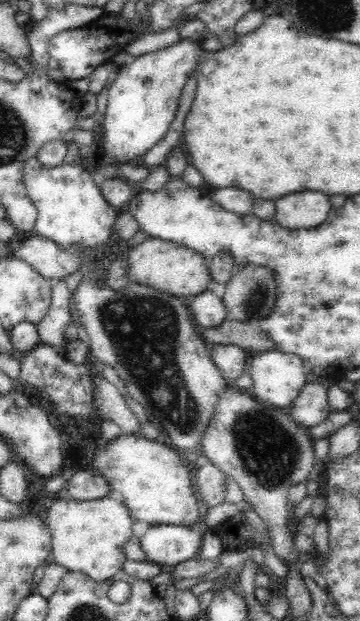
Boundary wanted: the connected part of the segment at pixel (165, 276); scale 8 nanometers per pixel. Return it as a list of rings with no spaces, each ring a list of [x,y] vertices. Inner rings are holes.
[[[152,236],[143,237],[143,241],[130,246],[128,257],[128,278],[130,282],[152,286],[163,290],[167,294],[185,298],[198,296],[206,291],[210,284],[209,260],[204,255],[176,243],[160,240]]]

